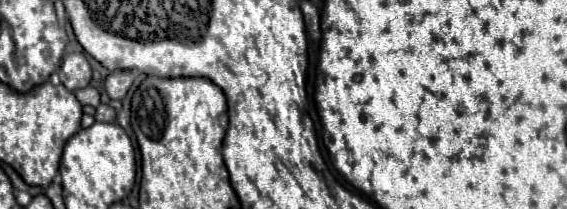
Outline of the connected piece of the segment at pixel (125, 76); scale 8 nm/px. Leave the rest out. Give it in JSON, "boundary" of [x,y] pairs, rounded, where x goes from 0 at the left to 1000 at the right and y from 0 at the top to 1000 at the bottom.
{"boundary":[[[215,335],[194,354],[194,364],[187,373],[187,392],[183,392],[190,459],[194,459],[198,478],[219,478],[222,440],[229,431],[229,411],[233,411],[233,392],[236,392],[236,364],[240,364],[240,344],[215,344]]]}

